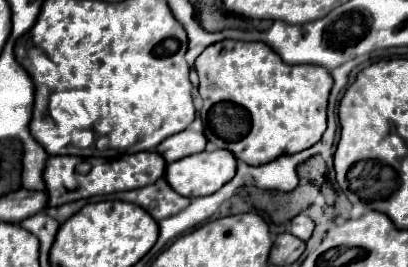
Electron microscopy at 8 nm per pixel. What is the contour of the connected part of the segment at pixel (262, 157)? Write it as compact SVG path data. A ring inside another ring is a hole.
M221 41L221 43L215 43L215 45L209 45L201 57L197 59L197 75L199 75L199 95L203 99L203 107L201 107L201 115L205 115L205 137L207 141L215 147L215 149L227 149L235 155L235 159L239 161L245 161L247 165L265 165L285 153L299 153L299 151L285 151L285 149L309 149L313 147L325 127L327 127L327 97L329 97L329 91L331 91L331 85L333 85L333 79L329 75L327 69L323 67L317 67L317 65L287 65L281 61L281 57L267 45L263 43L243 43L243 41Z

